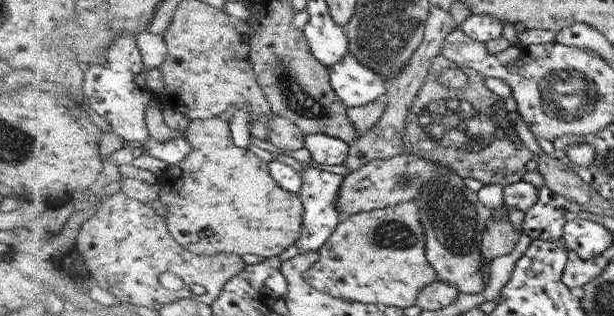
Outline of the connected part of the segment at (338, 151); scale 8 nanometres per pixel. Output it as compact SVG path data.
M323 134L306 137L305 147L320 165L342 165L350 153L350 145L345 140Z

